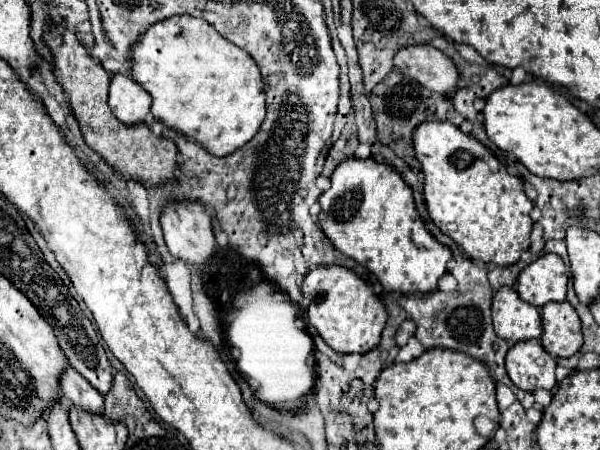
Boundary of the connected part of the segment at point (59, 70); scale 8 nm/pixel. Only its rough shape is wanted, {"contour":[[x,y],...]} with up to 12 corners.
{"contour":[[65,24],[49,28],[55,76],[89,148],[121,176],[179,174],[175,142],[123,124],[109,74]]}

